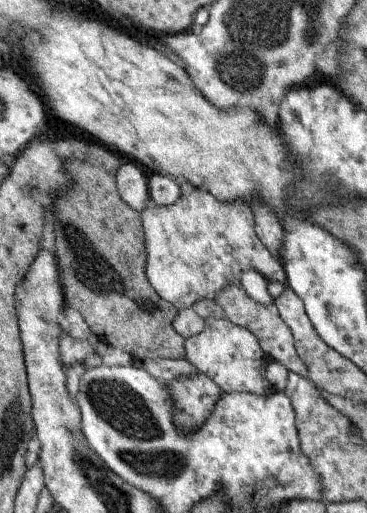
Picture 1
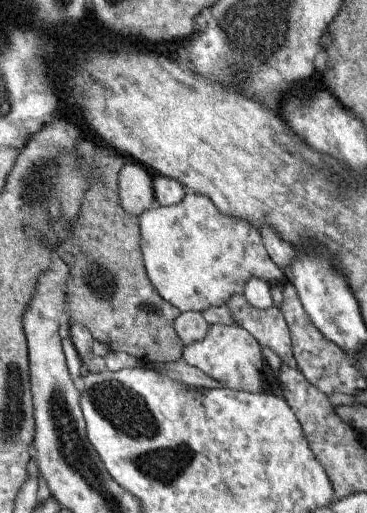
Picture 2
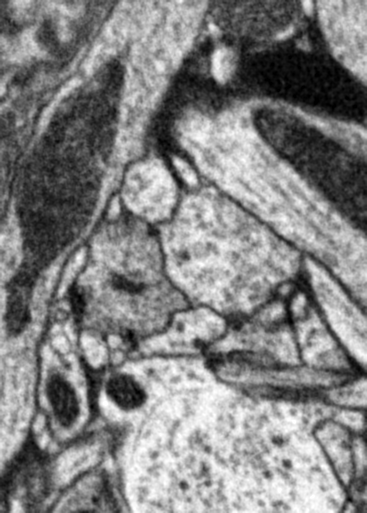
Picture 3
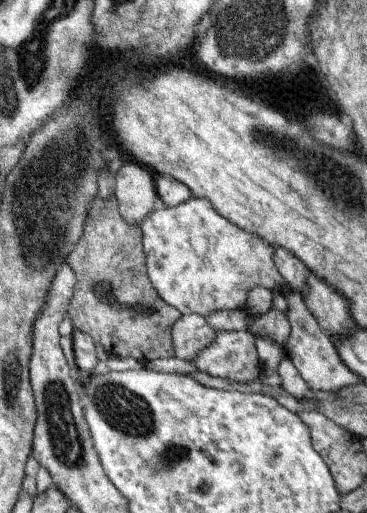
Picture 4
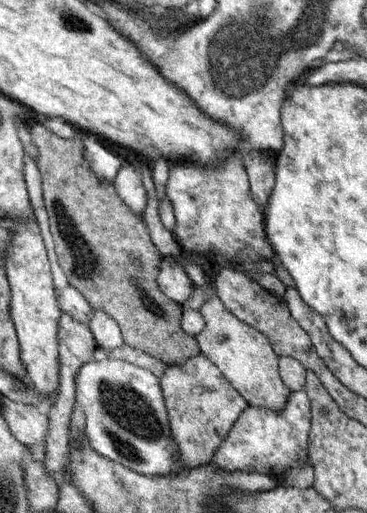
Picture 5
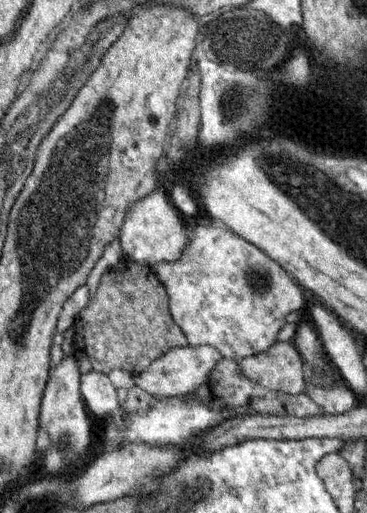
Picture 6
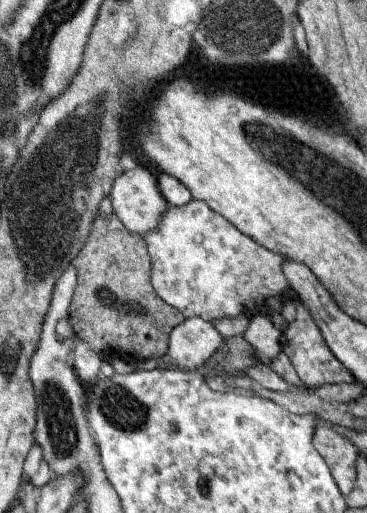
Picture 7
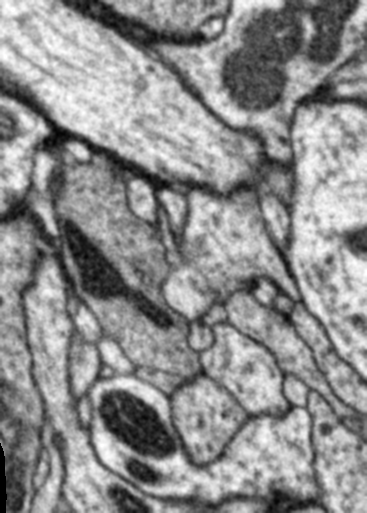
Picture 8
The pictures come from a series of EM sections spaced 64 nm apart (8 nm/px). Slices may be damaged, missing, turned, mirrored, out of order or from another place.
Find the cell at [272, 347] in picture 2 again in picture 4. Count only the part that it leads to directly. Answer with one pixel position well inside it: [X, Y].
[274, 326]

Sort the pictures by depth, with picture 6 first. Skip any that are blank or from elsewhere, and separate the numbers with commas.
6, 3, 7, 4, 2, 1, 8, 5

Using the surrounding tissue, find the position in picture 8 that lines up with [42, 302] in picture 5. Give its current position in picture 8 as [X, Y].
[48, 314]

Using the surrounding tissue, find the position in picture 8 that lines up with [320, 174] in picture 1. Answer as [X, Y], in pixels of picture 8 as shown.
[335, 189]

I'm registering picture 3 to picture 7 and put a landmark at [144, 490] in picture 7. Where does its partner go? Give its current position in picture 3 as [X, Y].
[145, 472]

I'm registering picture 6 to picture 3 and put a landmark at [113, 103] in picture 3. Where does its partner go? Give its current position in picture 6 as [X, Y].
[109, 139]

